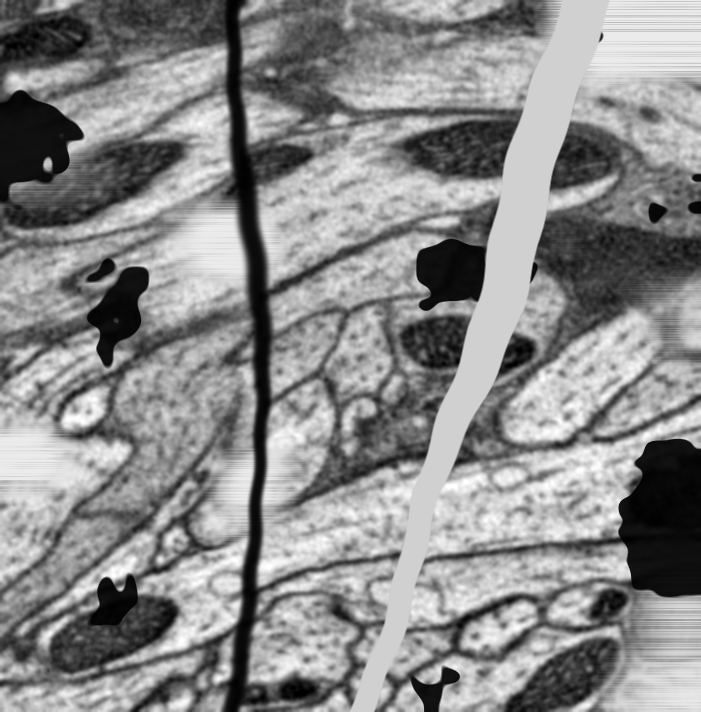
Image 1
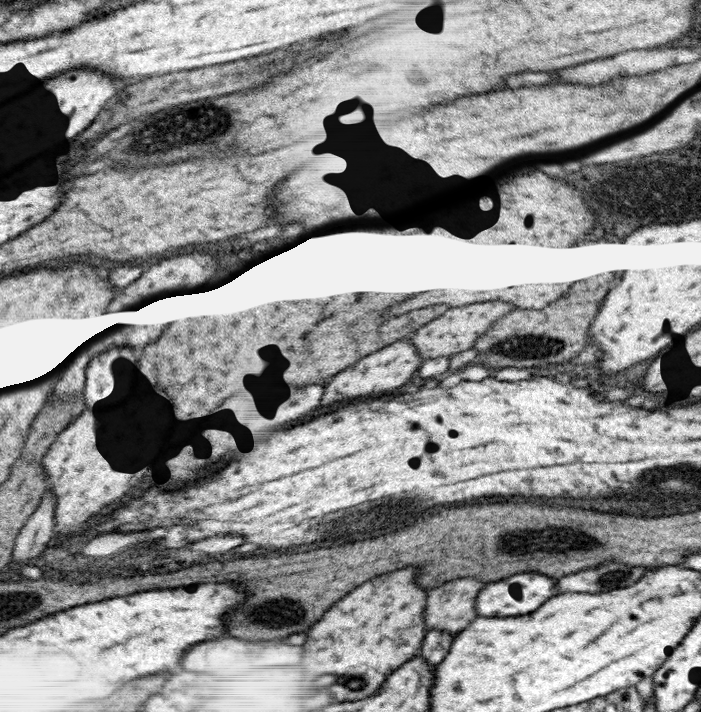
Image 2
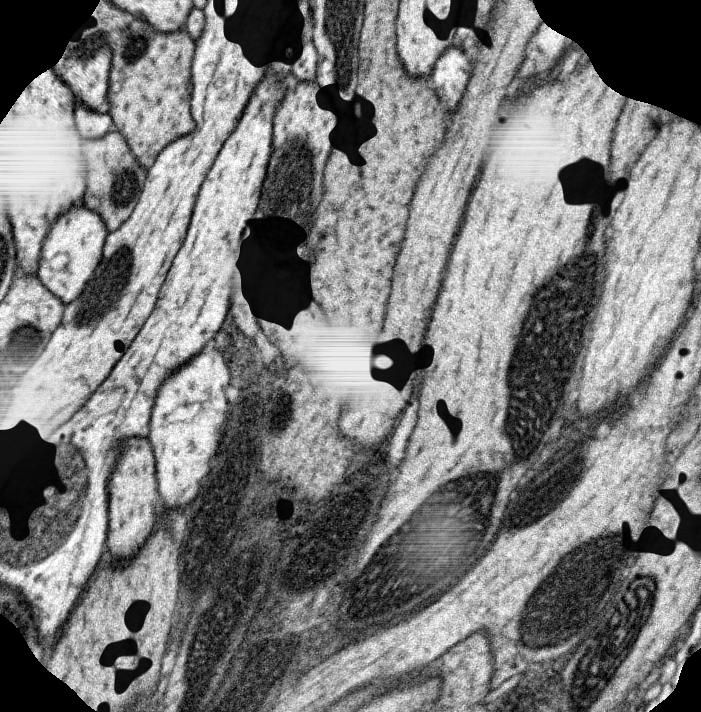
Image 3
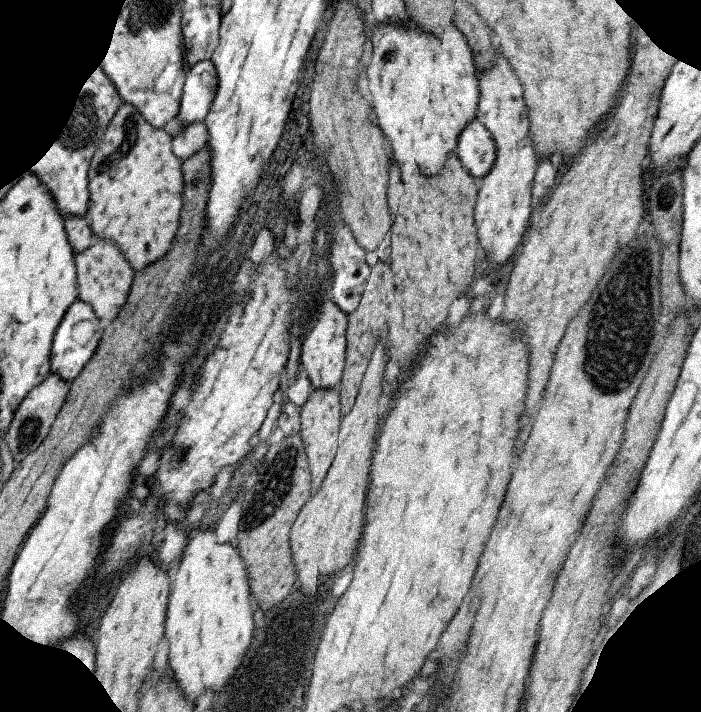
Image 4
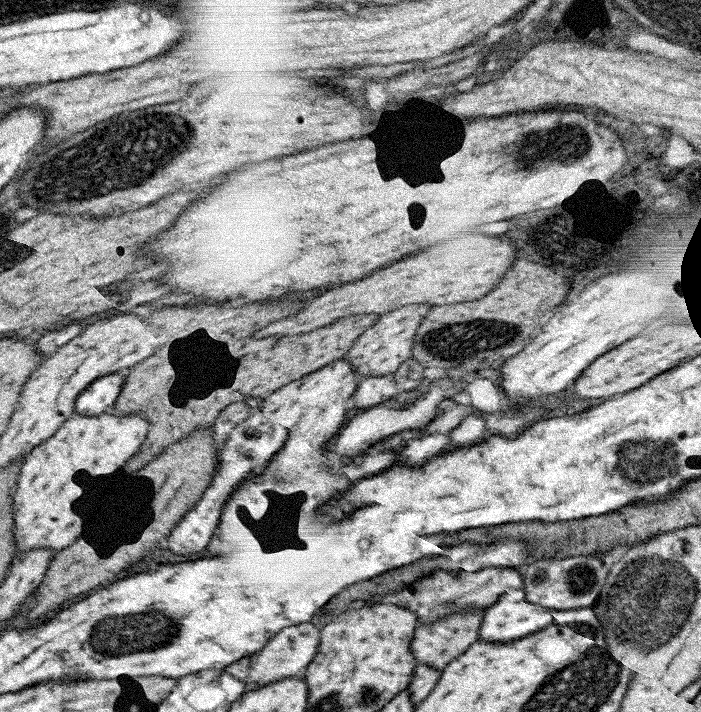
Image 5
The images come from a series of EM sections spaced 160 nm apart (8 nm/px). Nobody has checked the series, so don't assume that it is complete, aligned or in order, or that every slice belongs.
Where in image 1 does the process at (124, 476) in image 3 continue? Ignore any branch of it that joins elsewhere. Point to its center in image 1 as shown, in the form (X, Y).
(674, 384)

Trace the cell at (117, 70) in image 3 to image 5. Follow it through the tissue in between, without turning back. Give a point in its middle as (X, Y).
(362, 662)

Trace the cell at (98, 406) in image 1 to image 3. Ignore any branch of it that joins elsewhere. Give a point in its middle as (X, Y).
(451, 71)

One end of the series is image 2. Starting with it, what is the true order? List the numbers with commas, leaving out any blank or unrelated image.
2, 4, 5, 1, 3

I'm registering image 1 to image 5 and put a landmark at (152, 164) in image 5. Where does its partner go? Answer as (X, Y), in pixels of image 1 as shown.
(178, 172)

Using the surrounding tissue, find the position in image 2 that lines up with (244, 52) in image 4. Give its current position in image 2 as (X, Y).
(162, 644)

